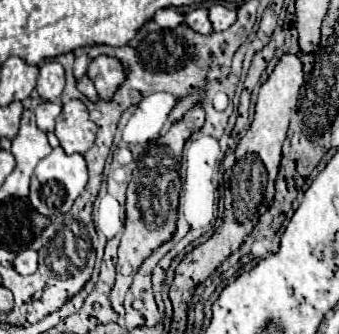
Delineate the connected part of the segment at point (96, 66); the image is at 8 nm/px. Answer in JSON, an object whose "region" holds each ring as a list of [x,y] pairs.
{"region":[[[99,55],[89,63],[87,77],[93,81],[101,99],[113,99],[117,87],[125,81],[125,65],[117,57]]]}

